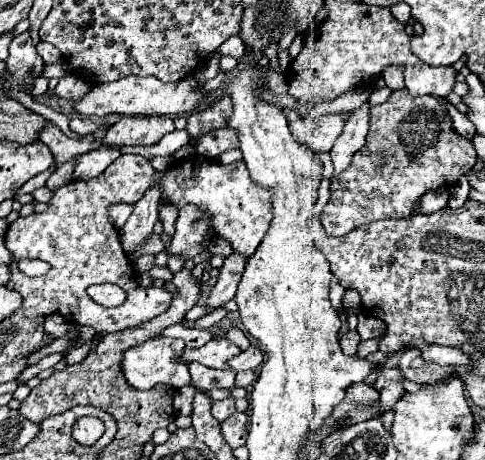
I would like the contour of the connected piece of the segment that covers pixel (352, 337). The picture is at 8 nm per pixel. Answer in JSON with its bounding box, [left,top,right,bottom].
[340,329,360,355]

